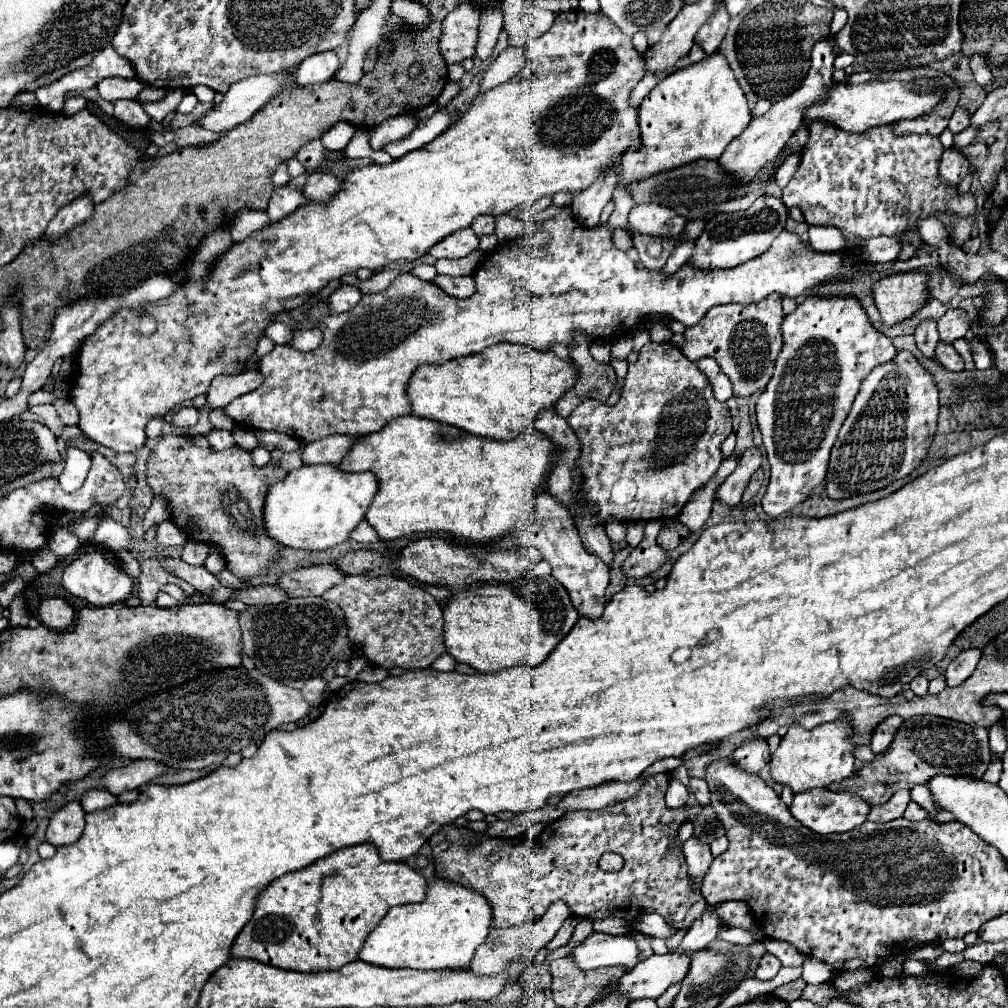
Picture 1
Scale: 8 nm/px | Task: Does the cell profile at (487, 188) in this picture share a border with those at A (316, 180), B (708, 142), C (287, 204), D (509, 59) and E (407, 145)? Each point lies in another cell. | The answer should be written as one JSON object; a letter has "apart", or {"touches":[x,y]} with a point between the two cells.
{"A":{"touches":[330,198]},"B":{"touches":[639,138]},"C":{"touches":[291,213]},"D":{"touches":[508,80]},"E":{"touches":[425,143]}}

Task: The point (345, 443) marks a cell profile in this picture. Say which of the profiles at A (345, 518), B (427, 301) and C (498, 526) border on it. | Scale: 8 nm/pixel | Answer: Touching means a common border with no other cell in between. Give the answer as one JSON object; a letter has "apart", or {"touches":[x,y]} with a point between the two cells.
{"A":{"touches":[320,463]},"B":{"touches":[331,435]},"C":{"touches":[346,452]}}

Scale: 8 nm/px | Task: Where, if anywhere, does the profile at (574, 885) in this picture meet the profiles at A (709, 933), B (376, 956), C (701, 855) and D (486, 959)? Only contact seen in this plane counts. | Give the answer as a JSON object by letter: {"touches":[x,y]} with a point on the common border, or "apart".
{"A":{"touches":[697,917]},"B":{"touches":[473,890]},"C":{"touches":[688,870]},"D":{"touches":[539,917]}}

